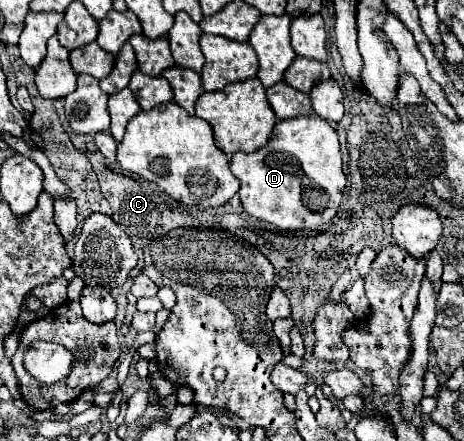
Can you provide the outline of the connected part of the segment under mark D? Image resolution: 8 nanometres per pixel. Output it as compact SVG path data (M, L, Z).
M317 114L277 122L265 146L255 152L233 154L231 172L241 180L239 196L245 212L267 222L263 224L265 228L259 228L259 240L255 244L265 258L297 256L297 234L305 232L305 226L333 222L347 184L337 134Z

